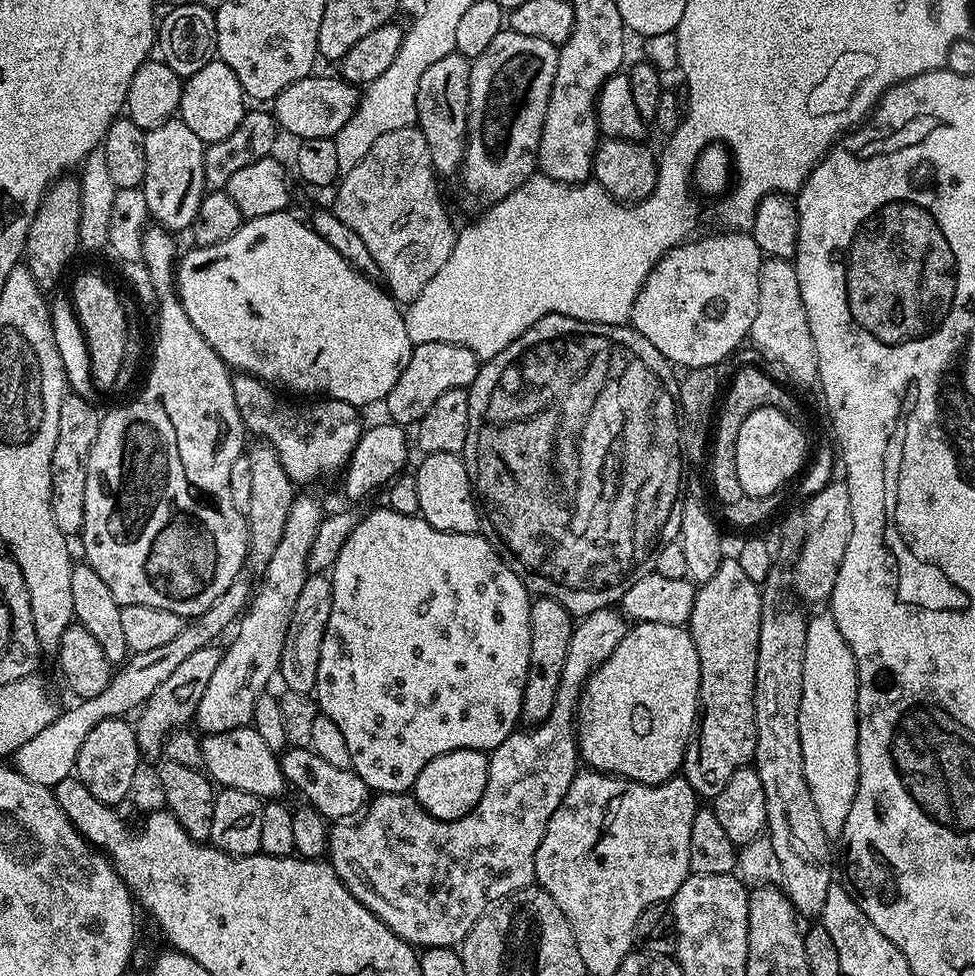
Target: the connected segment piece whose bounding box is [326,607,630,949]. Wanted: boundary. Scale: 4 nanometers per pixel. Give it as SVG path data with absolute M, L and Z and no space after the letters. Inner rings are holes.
M615 607L594 610L573 627L570 646L566 650L566 663L562 666L562 682L558 682L558 698L554 698L554 710L550 710L550 714L541 724L535 725L531 730L524 730L528 732L517 730L510 733L506 738L506 742L502 742L497 748L492 749L488 762L486 790L482 794L478 806L474 806L474 810L470 810L462 818L439 820L430 815L418 803L415 795L402 792L381 792L371 797L370 803L363 809L362 815L355 822L336 822L331 825L328 833L328 855L326 857L328 863L332 865L332 868L338 874L338 878L342 878L346 888L354 894L354 898L358 898L383 924L390 926L390 930L394 934L398 934L398 938L402 938L410 945L419 946L421 949L458 946L464 941L466 934L474 926L474 922L478 922L478 918L487 908L492 907L499 900L506 899L507 896L512 896L518 890L533 887L536 878L534 858L538 854L538 846L546 834L546 826L550 822L554 810L558 810L562 798L566 798L566 790L570 790L570 782L574 782L578 765L581 763L578 743L578 709L580 707L580 697L584 694L584 686L588 683L588 679L592 677L596 668L602 666L602 662L606 662L606 658L610 658L610 654L614 654L614 650L618 650L618 646L624 635L628 633L629 627L629 621Z

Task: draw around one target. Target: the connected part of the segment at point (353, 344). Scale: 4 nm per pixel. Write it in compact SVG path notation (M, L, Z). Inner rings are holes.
M285 210L274 214L262 214L253 220L245 219L240 228L234 230L230 238L226 238L226 242L218 242L205 248L189 247L189 252L179 257L176 266L176 295L180 297L190 322L194 322L198 329L198 334L202 334L206 342L210 342L212 349L224 359L229 369L263 380L276 390L285 388L288 392L312 392L308 394L316 398L341 400L353 404L357 410L363 409L363 404L387 401L390 390L394 390L394 382L398 382L402 370L406 370L406 362L410 362L410 354L414 347L410 342L410 334L406 334L401 305L393 300L375 279L356 271L356 268L346 258L342 258L341 254L338 254L330 243L324 241L311 226L305 221L303 224L302 221L295 220L290 213L291 211Z

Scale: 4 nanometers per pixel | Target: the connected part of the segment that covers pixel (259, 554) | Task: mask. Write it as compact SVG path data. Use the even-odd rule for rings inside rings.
M256 442L256 445L247 449L250 458L251 493L250 510L246 513L248 521L248 558L249 569L262 570L270 562L274 550L282 538L282 530L286 527L286 517L290 514L290 506L298 495L292 480L282 470L282 462L278 454L267 442Z

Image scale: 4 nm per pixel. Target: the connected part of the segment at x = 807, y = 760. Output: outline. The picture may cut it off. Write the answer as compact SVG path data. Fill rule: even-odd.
M824 610L817 616L808 616L808 629L806 630L806 658L802 662L802 706L798 710L798 734L802 738L802 766L806 774L806 782L810 786L810 794L814 798L814 806L818 806L818 818L822 818L822 826L829 838L840 838L844 834L844 823L850 814L850 806L854 802L854 794L858 786L858 718L856 717L856 703L858 702L858 674L854 654L842 638L838 630L838 622L834 622L831 611Z

